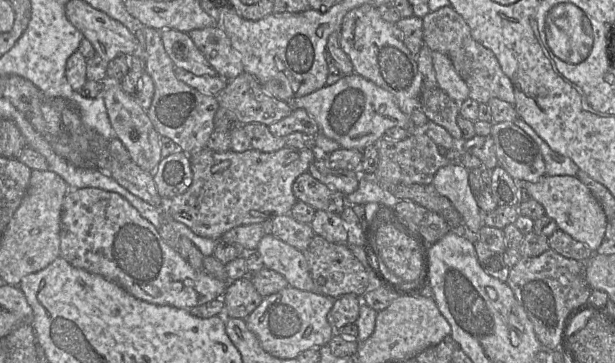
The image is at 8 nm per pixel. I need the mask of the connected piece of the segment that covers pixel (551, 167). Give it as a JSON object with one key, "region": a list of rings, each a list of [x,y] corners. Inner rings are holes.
{"region":[[[517,118],[513,122],[528,134],[540,148],[544,158],[546,175],[548,176],[576,176],[580,169],[569,157],[561,155],[552,150],[549,145],[528,125],[522,118]]]}

